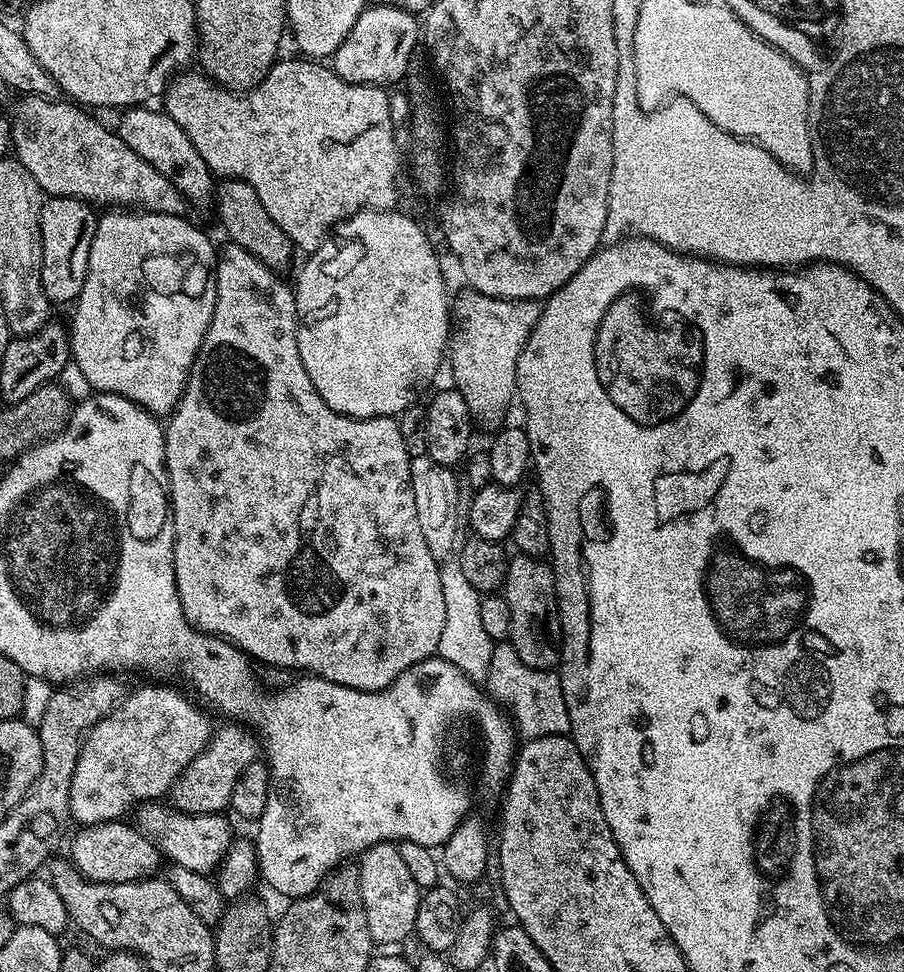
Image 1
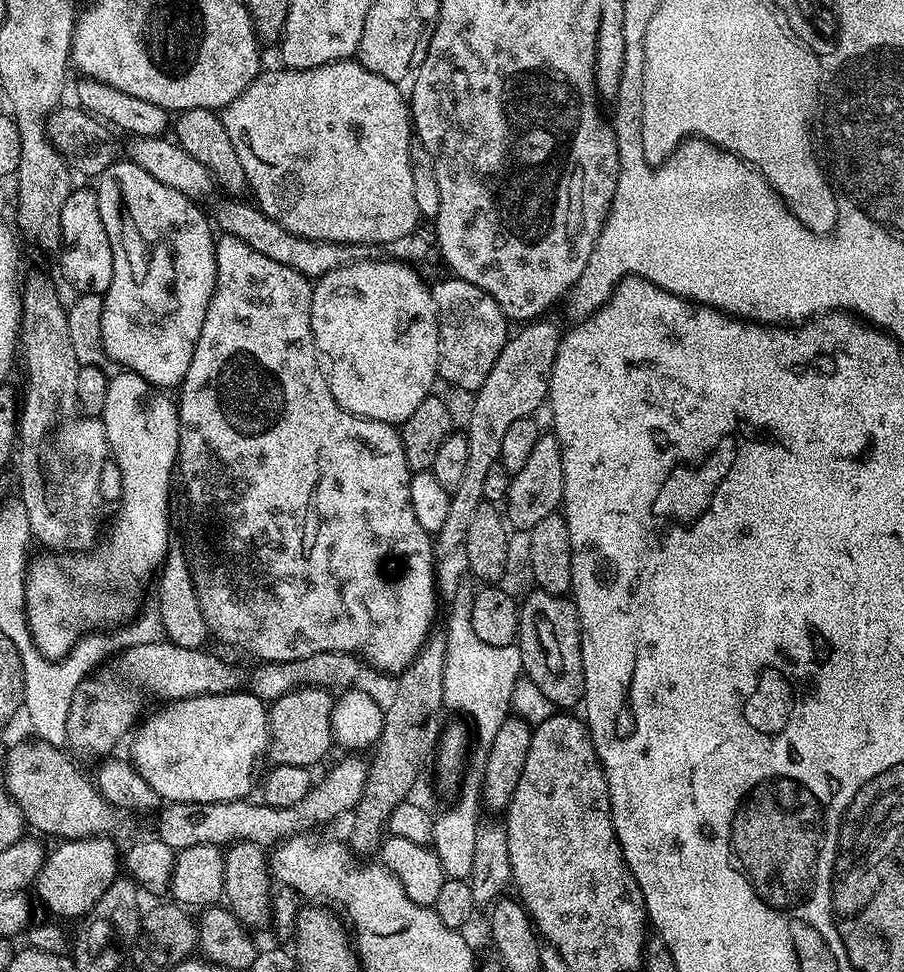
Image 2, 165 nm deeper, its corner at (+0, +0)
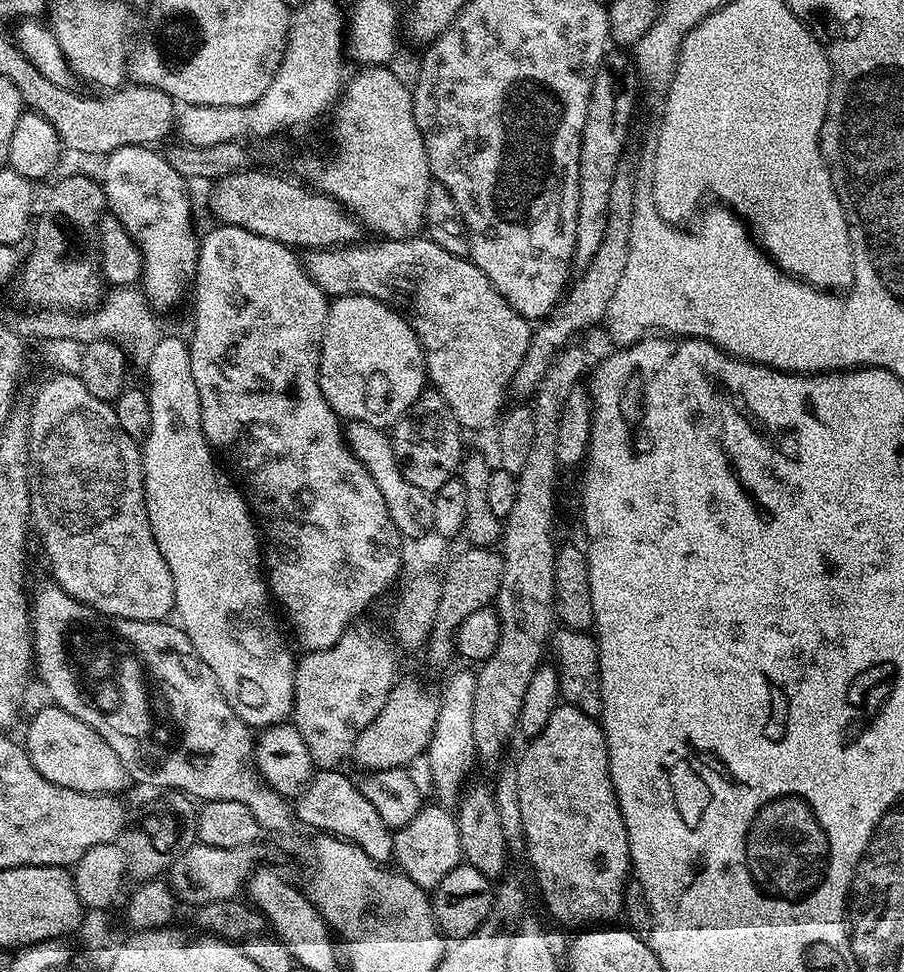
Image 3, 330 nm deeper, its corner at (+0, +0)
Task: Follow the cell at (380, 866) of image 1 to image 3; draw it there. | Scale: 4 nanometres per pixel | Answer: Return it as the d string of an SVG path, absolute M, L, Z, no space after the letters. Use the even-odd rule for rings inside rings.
M439 803L421 807L420 812L405 828L395 829L392 837L392 854L394 864L405 876L419 888L435 890L442 878L450 874L462 862L464 851L460 845L460 835L455 815ZM437 804L437 805L436 805ZM440 807L440 808L439 808ZM397 864L397 865L396 865Z

